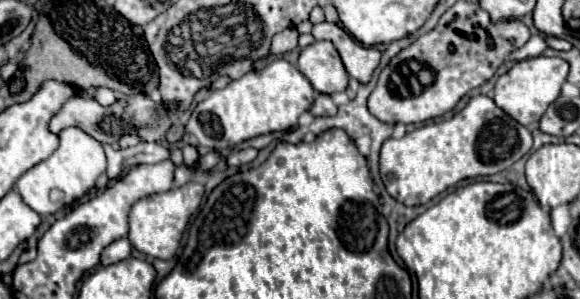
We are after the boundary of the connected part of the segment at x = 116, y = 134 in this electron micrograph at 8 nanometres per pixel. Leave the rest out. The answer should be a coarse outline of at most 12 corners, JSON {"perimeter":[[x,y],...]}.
{"perimeter":[[76,96],[50,122],[60,132],[76,126],[102,144],[144,128],[124,118],[124,104],[100,106]]}

